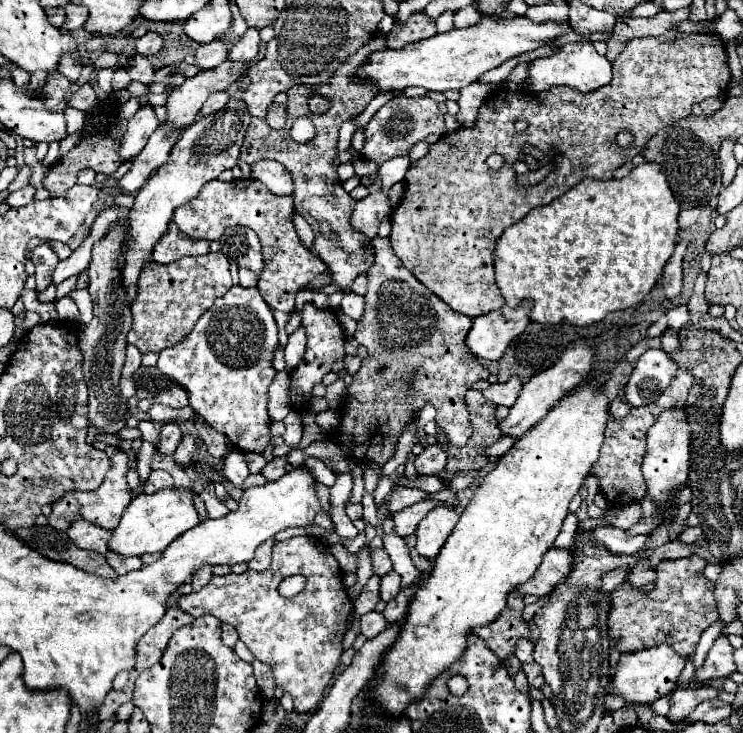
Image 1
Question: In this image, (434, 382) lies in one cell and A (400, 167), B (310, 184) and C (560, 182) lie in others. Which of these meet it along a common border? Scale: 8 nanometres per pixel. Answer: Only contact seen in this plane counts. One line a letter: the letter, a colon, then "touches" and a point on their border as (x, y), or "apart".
A: apart
B: touches (374, 254)
C: touches (425, 285)

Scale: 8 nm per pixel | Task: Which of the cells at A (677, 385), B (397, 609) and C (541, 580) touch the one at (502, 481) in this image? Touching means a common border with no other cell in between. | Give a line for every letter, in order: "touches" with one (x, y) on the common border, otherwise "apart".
A: touches (601, 445)
B: touches (405, 613)
C: touches (536, 569)

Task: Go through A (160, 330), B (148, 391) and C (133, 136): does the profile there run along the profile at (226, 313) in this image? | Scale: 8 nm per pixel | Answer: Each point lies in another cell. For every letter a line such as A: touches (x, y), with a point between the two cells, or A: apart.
A: touches (197, 321)
B: touches (175, 382)
C: apart

